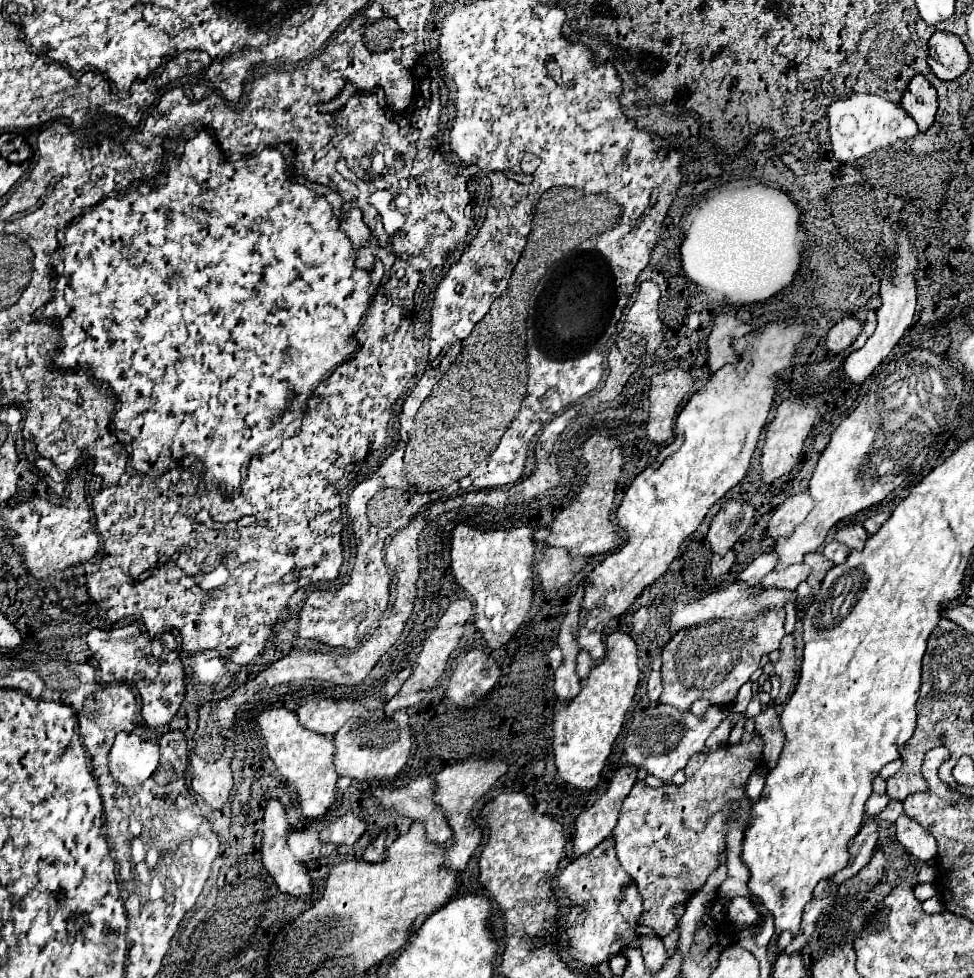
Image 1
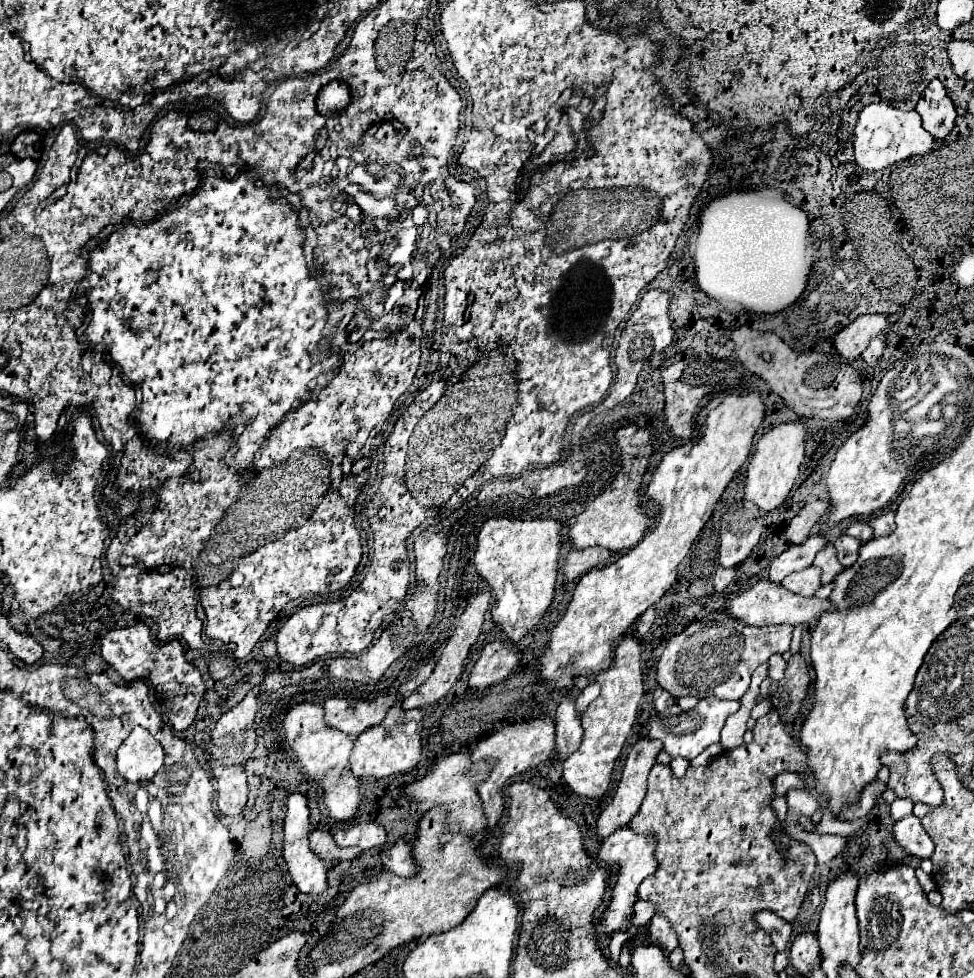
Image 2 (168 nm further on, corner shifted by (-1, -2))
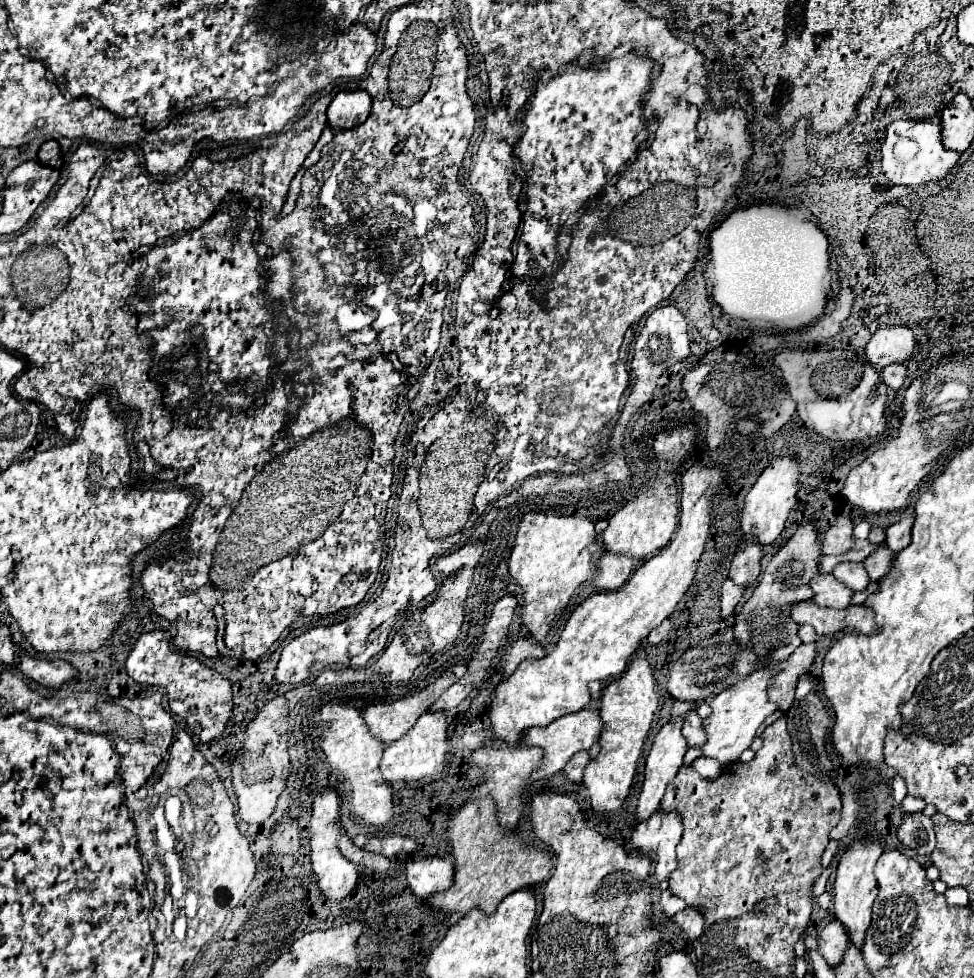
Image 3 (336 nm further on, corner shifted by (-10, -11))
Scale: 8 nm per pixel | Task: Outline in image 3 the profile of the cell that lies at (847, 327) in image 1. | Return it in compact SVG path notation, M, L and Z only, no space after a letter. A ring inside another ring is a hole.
M888 326L878 330L872 340L866 344L864 352L868 362L882 370L888 364L902 364L910 360L916 340L914 332L908 326Z

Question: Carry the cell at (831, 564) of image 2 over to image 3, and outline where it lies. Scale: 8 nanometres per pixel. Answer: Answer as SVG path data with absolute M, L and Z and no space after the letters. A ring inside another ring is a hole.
M840 562L832 572L840 582L844 582L848 588L862 592L870 584L870 576L862 564L856 562Z

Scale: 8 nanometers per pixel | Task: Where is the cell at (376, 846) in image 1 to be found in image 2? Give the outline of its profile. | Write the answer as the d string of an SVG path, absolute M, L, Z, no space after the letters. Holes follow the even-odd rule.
M399 839L391 849L381 851L381 861L383 861L383 869L393 871L399 877L409 877L417 871L411 859L411 847L407 845L405 839Z

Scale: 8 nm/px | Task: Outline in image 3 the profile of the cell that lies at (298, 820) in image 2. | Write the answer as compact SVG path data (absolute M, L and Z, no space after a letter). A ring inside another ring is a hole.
M334 790L322 792L314 800L314 812L312 812L312 820L310 820L310 846L312 846L310 858L312 858L312 868L318 874L318 886L324 892L324 896L330 900L342 900L348 894L352 894L352 890L356 888L358 878L360 878L358 866L354 862L350 862L348 858L344 858L338 848L340 836L342 836L340 796Z

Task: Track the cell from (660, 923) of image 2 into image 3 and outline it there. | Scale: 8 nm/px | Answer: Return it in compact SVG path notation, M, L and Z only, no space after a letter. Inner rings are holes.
M686 906L674 916L674 922L684 930L688 940L696 940L704 932L704 916L694 906Z

